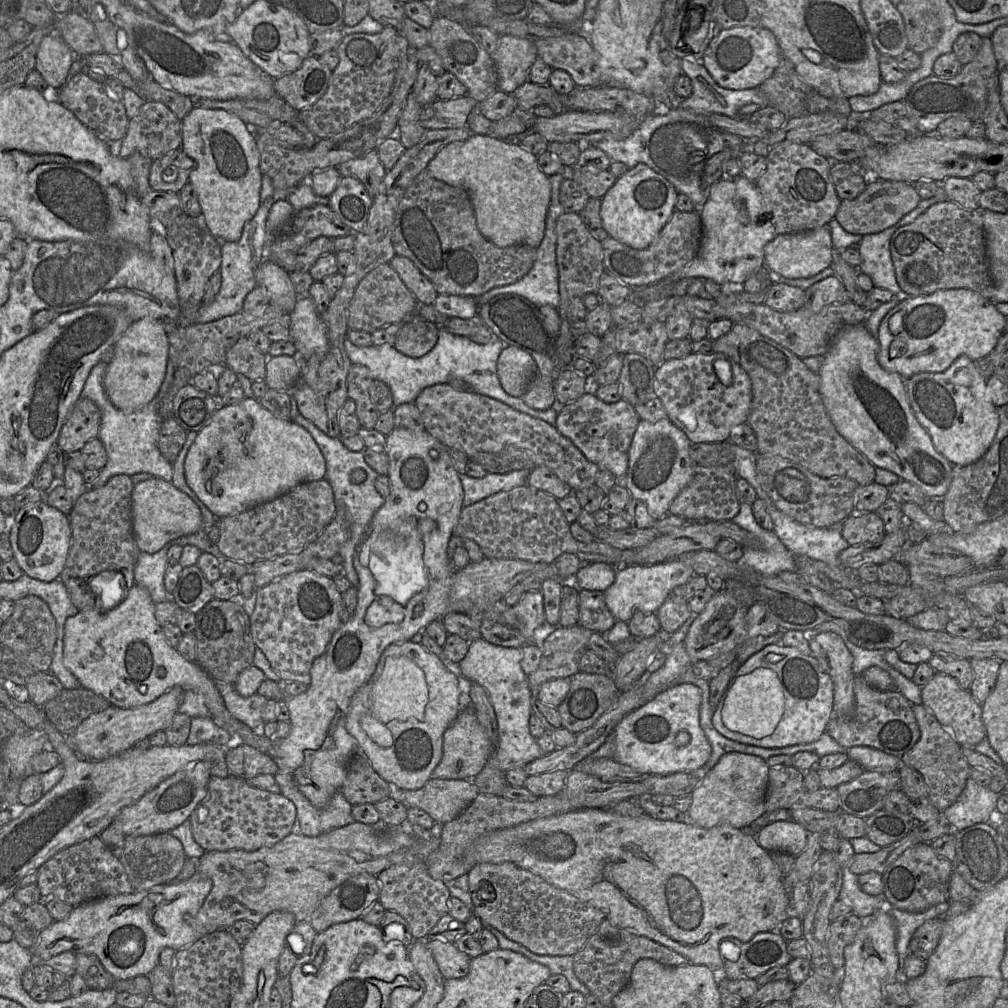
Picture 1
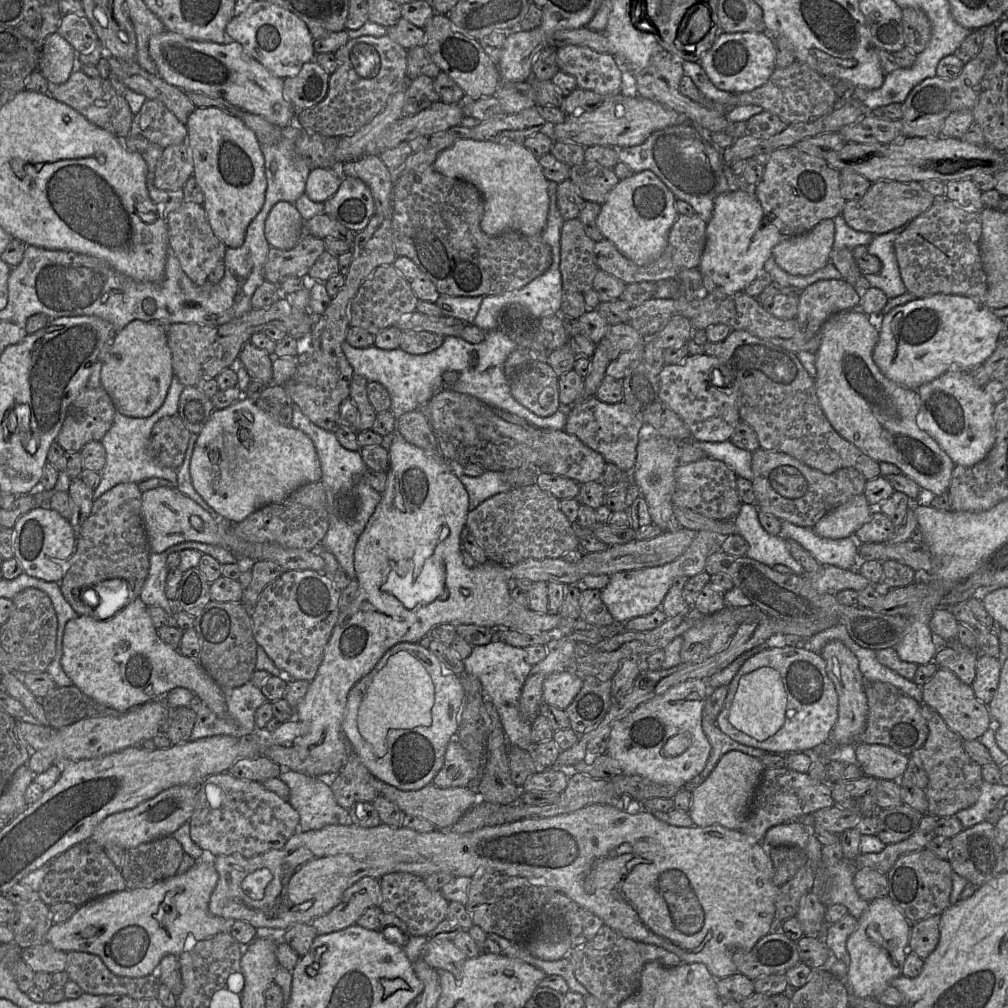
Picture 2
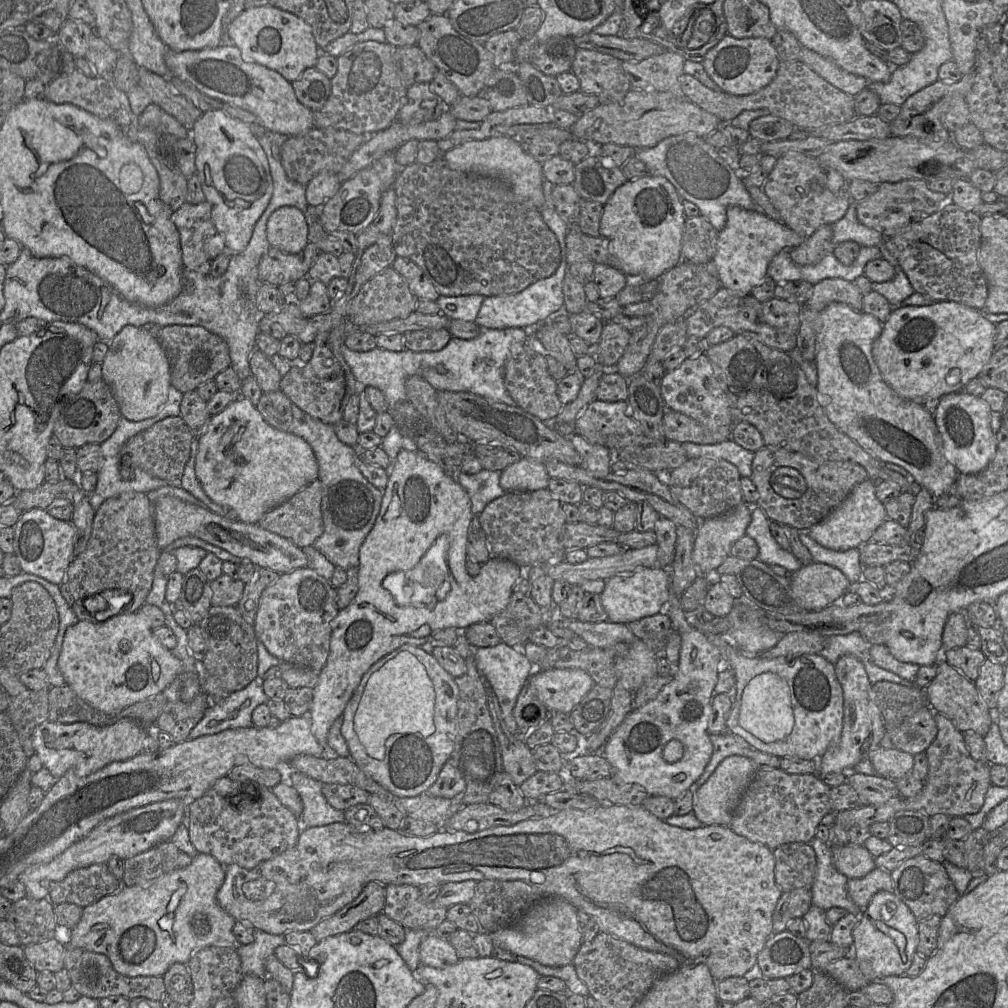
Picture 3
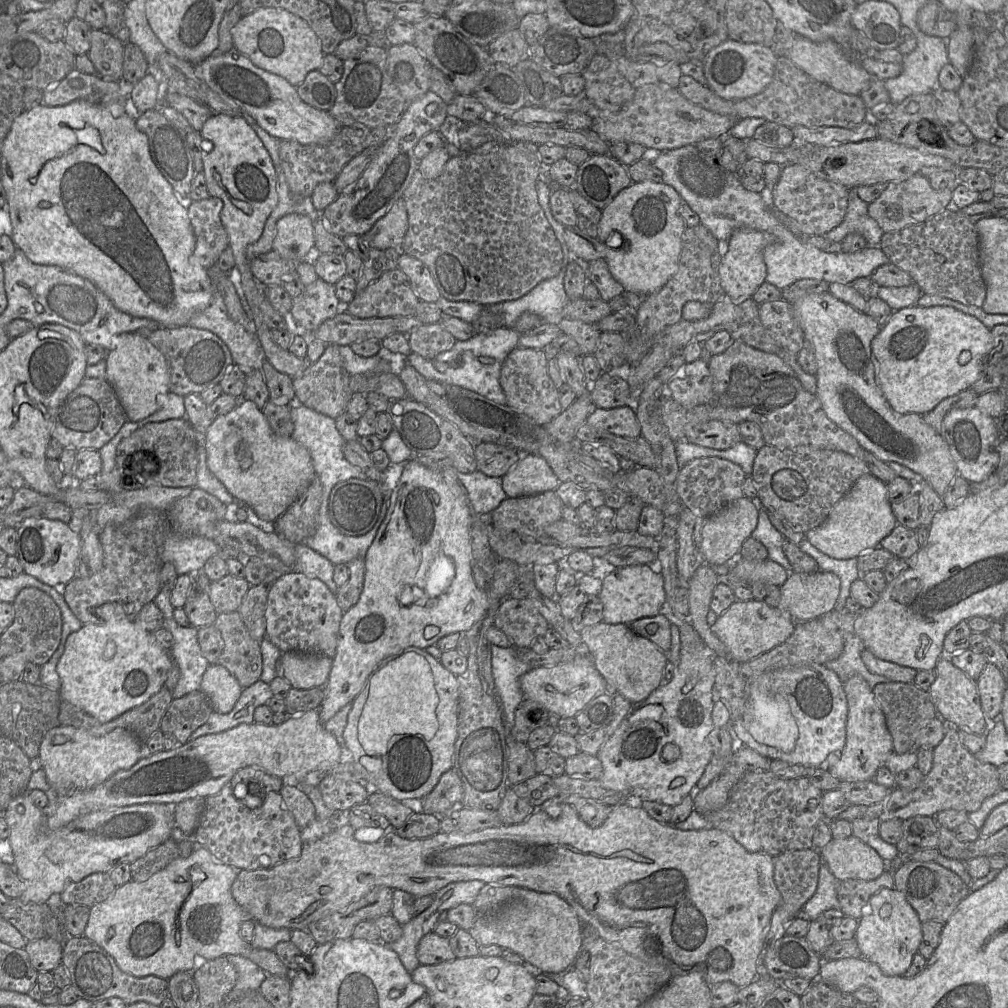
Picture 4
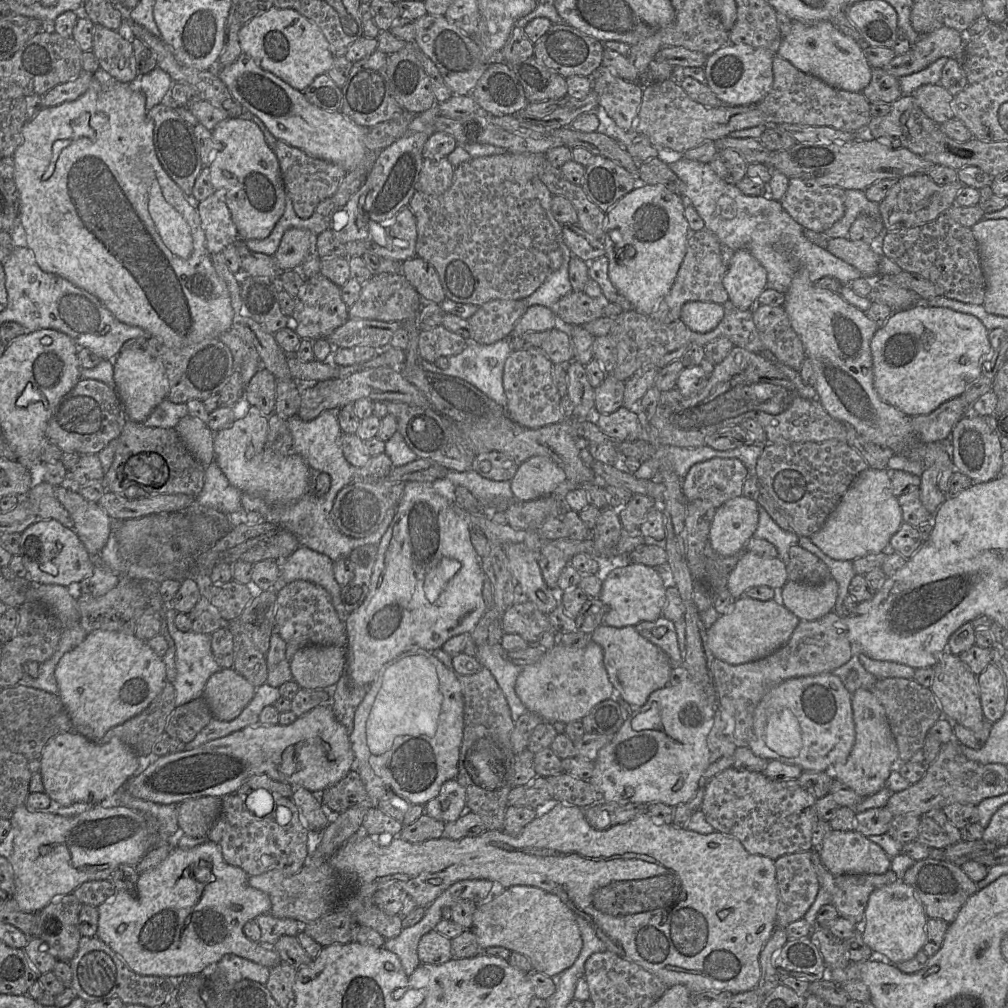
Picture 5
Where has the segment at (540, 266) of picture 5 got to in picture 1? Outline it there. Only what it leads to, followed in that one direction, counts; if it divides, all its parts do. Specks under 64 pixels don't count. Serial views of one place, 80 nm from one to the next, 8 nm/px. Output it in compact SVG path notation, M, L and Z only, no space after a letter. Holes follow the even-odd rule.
M425 169L398 204L392 230L396 255L410 259L431 281L438 294L479 297L492 288L510 285L533 267L537 248L498 247L478 230L468 193L433 178Z

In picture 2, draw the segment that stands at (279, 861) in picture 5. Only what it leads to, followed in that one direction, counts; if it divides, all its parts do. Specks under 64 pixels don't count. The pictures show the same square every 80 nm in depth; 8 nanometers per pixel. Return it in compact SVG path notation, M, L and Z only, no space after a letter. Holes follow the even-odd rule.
M218 773L208 776L198 786L193 814L188 822L192 841L207 856L238 853L249 858L283 848L297 833L300 816L288 801L266 789L262 783Z

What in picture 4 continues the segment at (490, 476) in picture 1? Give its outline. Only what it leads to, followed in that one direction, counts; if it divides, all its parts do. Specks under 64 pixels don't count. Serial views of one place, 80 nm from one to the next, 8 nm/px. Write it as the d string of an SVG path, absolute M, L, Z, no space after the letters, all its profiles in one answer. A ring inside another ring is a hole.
M456 471L456 475L476 515L491 513L507 498L500 477L489 477L480 471L472 473Z

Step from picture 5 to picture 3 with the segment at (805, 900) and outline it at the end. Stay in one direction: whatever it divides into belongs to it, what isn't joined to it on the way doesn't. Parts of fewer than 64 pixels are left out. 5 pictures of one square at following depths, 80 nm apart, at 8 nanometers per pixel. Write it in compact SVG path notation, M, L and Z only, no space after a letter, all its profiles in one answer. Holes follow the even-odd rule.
M787 843L773 851L775 882L782 892L811 889L816 871L816 854L808 843Z

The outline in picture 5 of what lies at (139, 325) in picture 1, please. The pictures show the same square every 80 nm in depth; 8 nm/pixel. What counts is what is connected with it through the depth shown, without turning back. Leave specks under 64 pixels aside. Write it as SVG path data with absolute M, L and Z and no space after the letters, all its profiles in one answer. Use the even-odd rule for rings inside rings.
M144 348L122 349L113 364L116 390L127 418L142 423L167 398L170 387L165 368Z

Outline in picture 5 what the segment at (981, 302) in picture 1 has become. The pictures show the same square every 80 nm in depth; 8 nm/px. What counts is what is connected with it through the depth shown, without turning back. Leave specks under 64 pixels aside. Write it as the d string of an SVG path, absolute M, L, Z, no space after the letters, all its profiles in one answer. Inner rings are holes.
M915 305L894 311L874 334L870 349L873 384L879 397L910 417L927 415L941 404L962 395L984 374L984 361L991 353L989 331L975 316L938 306Z

